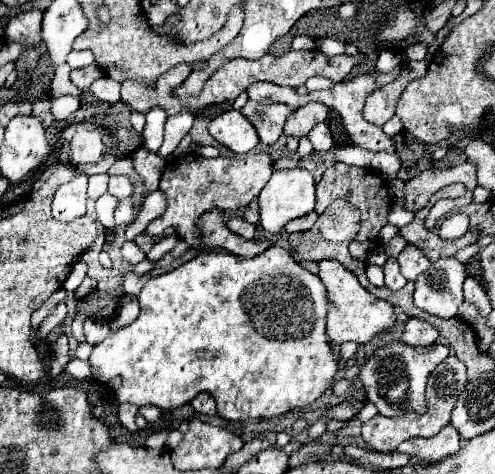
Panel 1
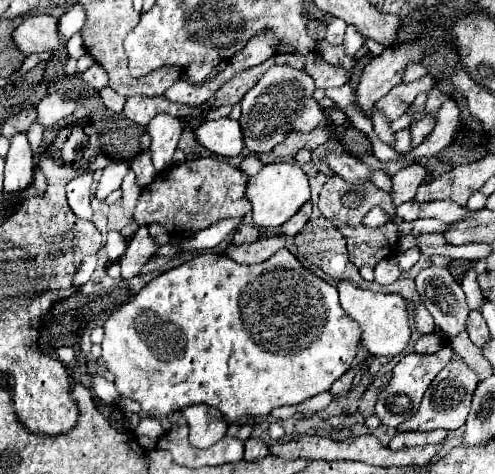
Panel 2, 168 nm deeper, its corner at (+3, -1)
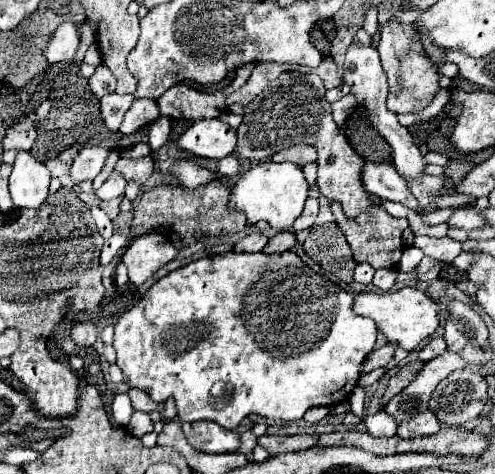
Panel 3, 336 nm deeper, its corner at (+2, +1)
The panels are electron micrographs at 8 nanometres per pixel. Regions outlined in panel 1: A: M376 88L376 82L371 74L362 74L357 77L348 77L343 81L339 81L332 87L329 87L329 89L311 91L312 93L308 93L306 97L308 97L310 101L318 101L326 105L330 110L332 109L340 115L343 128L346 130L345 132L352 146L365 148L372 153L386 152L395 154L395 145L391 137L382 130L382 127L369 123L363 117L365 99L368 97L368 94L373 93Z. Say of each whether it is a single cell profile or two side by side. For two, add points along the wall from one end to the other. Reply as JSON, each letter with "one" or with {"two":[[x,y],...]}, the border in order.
{"A":"one"}

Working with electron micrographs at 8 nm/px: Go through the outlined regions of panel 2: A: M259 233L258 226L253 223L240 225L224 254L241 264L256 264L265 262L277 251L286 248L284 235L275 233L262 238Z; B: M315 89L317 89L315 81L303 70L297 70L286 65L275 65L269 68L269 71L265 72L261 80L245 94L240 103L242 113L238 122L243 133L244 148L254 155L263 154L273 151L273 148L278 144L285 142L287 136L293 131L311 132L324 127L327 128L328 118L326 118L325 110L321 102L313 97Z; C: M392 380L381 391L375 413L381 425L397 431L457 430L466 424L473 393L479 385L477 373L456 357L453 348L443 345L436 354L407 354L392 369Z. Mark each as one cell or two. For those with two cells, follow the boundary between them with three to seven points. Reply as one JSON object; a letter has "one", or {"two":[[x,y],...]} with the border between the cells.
{"A":{"two":[[260,237],[250,243],[242,243],[240,245],[232,243]]},"B":"one","C":{"two":[[456,357],[430,382],[416,411],[395,428]]}}

